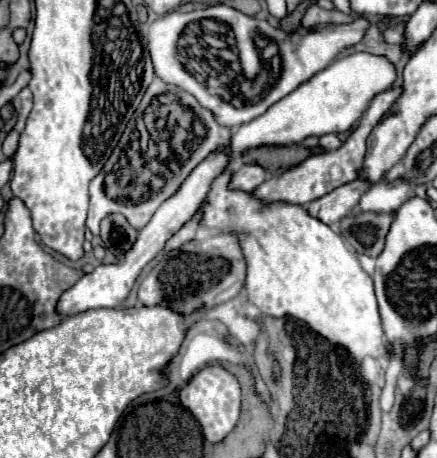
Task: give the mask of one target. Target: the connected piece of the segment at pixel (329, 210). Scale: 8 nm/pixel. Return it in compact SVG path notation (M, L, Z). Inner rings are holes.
M356 179L352 183L346 183L338 189L334 189L332 193L316 199L310 203L308 213L316 219L320 219L326 225L332 225L336 221L340 221L342 217L346 217L346 213L358 203L358 199L370 189L370 185L362 179Z

